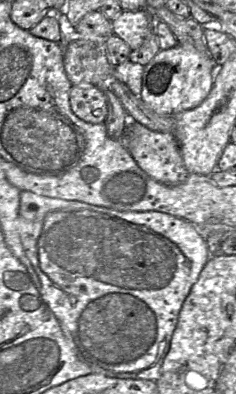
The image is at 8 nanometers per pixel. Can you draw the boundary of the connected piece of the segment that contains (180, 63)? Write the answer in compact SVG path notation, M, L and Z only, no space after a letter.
M177 44L160 50L144 66L142 88L139 97L154 112L161 115L177 115L199 106L210 93L217 67L209 52L202 53L191 44Z

